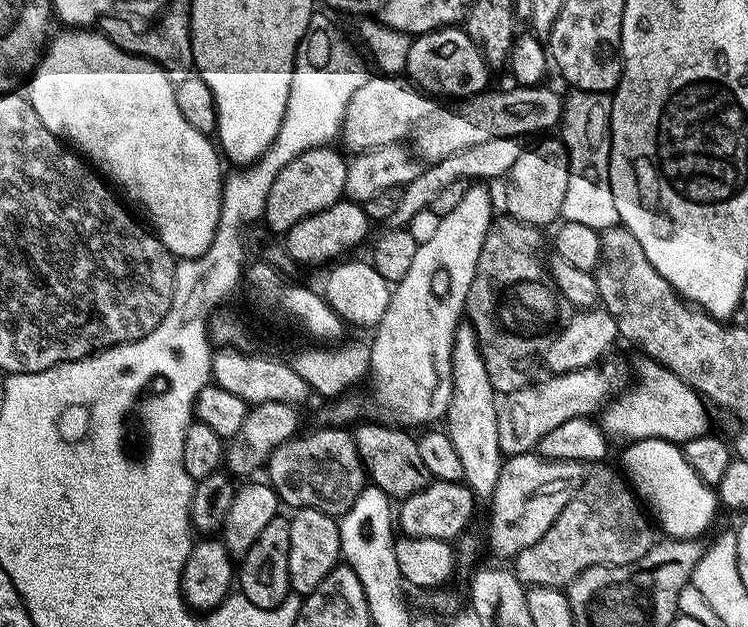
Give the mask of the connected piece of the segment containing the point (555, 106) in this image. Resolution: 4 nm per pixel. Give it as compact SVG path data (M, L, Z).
M545 86L511 87L505 92L485 90L461 103L464 105L457 112L448 112L444 117L441 115L433 119L415 133L415 155L428 164L437 164L444 158L450 158L450 154L458 154L458 150L466 150L482 142L490 142L503 136L525 138L531 132L544 132L552 127L555 129L561 123L565 103L561 94L559 96L554 89L544 88Z

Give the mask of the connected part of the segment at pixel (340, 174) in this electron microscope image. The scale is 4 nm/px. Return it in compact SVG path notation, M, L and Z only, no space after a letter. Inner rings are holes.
M325 146L306 150L306 154L298 154L298 158L294 158L290 166L285 166L278 178L274 178L274 186L270 186L270 198L266 198L263 218L263 223L268 224L272 234L288 232L298 226L302 218L310 218L310 214L318 214L342 199L348 160L343 151L335 152L334 149L335 147Z

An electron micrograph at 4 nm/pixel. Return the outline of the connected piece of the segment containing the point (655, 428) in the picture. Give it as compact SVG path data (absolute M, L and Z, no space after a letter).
M640 358L636 368L634 364L634 379L631 381L630 387L621 392L615 400L608 402L607 408L599 413L598 423L603 428L605 436L609 438L617 436L618 439L624 440L623 442L658 438L659 440L669 440L671 444L683 446L690 440L709 435L708 411L710 408L704 397L699 392L695 392L682 378L678 378L678 374L662 367L657 360Z

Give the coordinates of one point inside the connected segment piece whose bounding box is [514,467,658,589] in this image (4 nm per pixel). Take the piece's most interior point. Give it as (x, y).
(603, 524)

